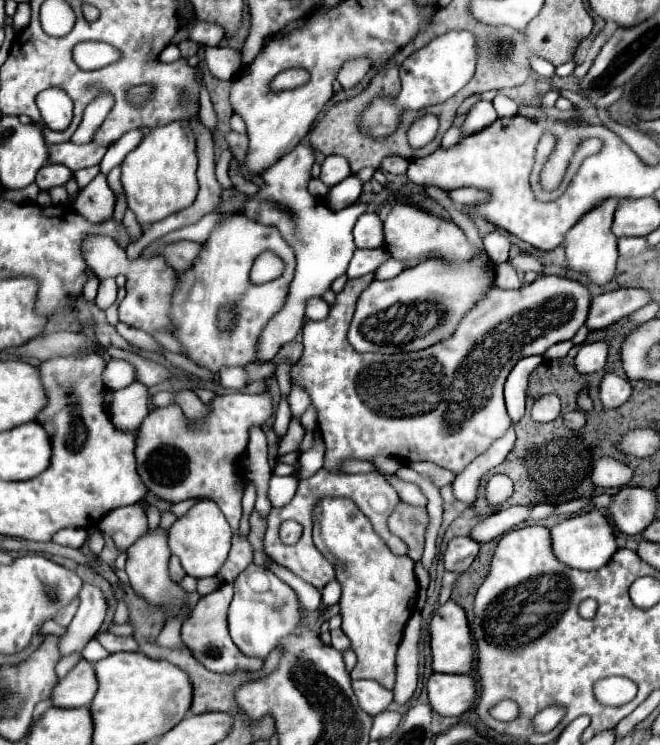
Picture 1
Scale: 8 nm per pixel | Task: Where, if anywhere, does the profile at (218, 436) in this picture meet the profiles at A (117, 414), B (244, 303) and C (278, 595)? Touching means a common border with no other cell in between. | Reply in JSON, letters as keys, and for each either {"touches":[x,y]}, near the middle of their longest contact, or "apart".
{"A":{"touches":[143,420]},"B":"apart","C":{"touches":[243,570]}}

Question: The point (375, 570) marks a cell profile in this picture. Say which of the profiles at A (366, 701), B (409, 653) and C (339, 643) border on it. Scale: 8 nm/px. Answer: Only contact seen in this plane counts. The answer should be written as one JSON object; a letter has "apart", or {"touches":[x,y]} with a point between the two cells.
{"A":{"touches":[373,680]},"B":{"touches":[395,663]},"C":{"touches":[346,636]}}

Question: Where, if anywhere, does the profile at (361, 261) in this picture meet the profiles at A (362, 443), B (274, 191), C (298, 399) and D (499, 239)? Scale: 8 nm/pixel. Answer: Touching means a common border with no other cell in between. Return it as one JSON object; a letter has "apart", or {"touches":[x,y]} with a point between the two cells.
{"A":{"touches":[361,276]},"B":{"touches":[350,260]},"C":"apart","D":"apart"}

